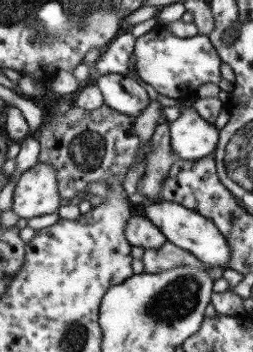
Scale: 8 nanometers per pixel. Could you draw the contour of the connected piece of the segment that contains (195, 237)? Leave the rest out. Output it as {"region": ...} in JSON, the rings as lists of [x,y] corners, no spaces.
{"region":[[[163,199],[159,202],[147,204],[140,208],[141,213],[165,235],[171,243],[177,247],[192,253],[198,260],[211,267],[219,266],[227,269],[226,263],[230,258],[230,247],[223,234],[217,230],[211,220],[202,217],[195,211],[191,211],[178,203],[168,202]]]}

